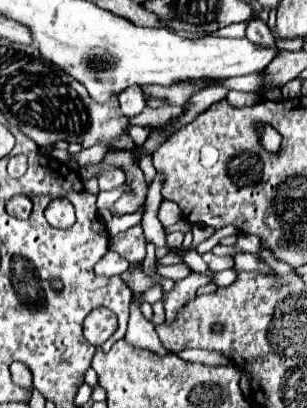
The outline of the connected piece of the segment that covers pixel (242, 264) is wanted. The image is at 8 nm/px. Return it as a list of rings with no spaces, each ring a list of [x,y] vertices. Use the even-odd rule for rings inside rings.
[[[240,253],[234,257],[234,268],[236,271],[260,271],[266,274],[272,274],[270,267],[260,260],[258,254],[254,253]]]

